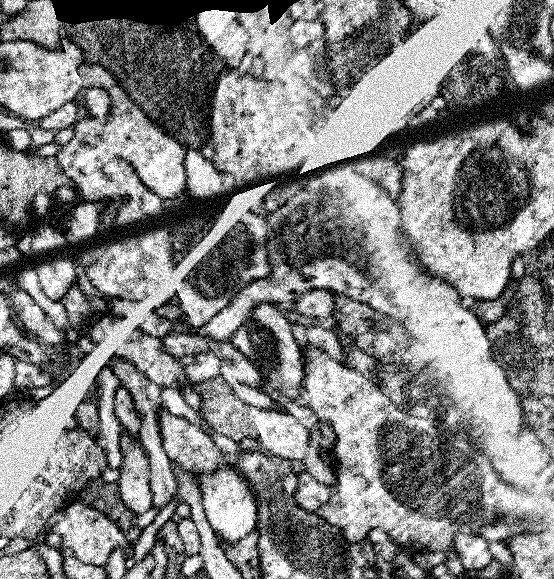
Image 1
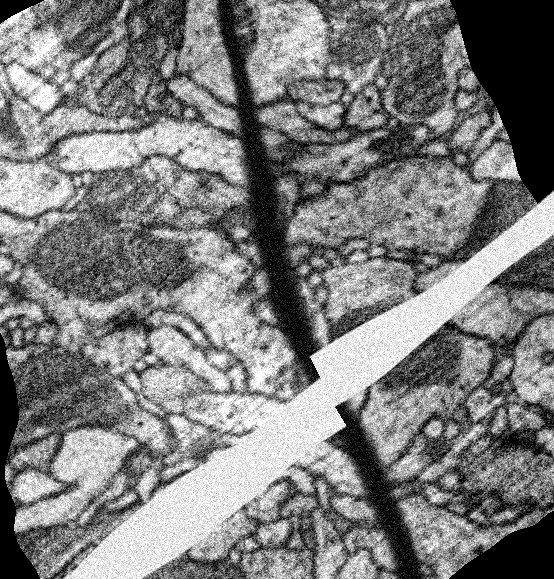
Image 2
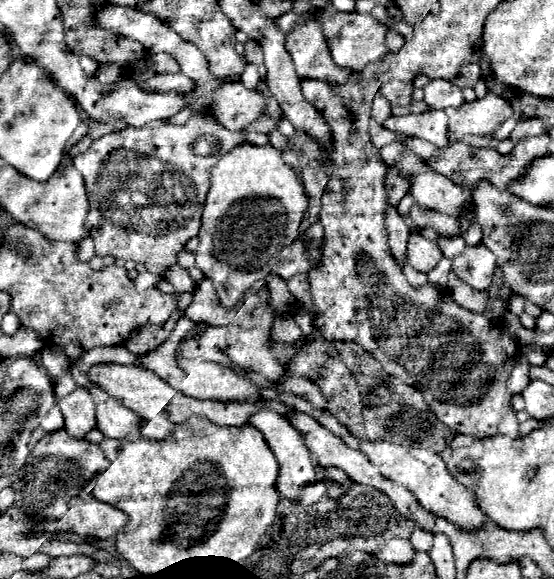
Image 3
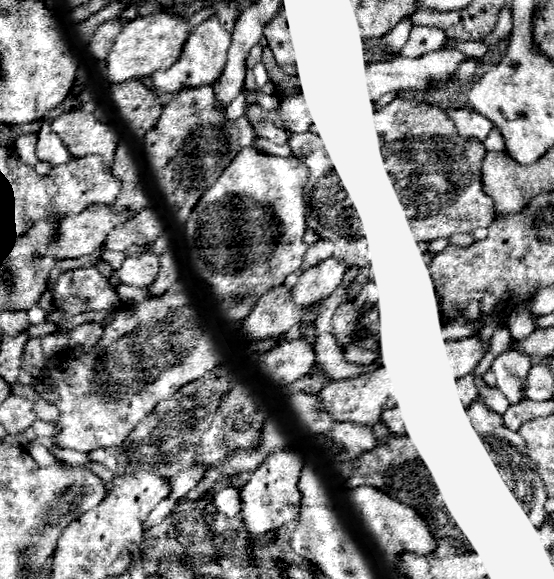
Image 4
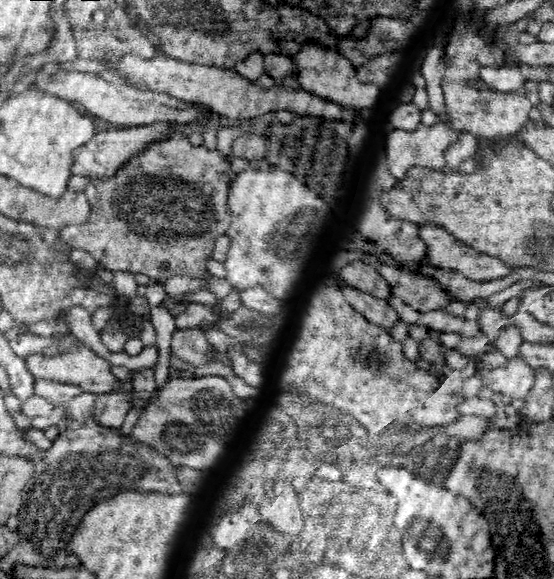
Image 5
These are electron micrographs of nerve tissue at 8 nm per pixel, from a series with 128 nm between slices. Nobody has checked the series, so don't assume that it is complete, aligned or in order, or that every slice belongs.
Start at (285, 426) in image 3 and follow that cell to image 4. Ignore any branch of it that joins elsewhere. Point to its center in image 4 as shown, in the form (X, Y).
(269, 499)

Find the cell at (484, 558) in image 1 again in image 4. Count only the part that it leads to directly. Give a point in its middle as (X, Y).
(15, 414)

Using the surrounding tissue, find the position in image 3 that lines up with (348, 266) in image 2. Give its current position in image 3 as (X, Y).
(151, 266)

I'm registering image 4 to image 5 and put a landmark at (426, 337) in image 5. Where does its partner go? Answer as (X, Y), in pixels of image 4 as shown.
(80, 334)

